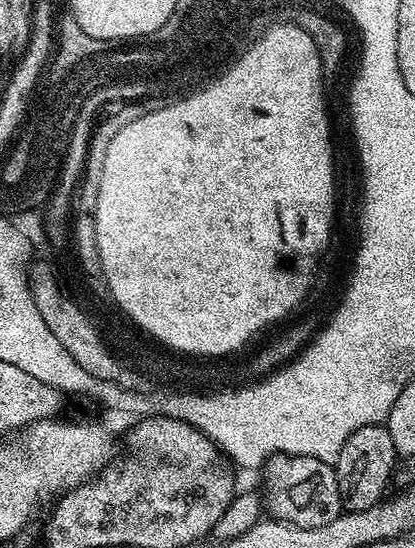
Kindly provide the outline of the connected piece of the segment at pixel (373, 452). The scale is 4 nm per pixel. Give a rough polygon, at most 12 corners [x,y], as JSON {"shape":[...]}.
{"shape":[[383,424],[345,438],[333,467],[342,511],[377,506],[397,467]]}

